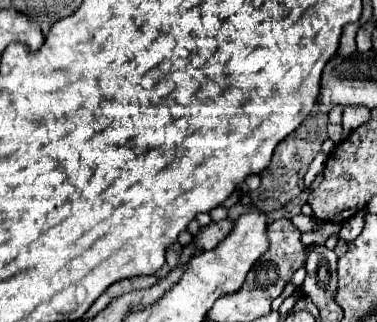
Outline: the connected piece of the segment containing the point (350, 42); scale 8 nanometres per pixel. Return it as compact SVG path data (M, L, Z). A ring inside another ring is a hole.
M352 23L352 25L346 25L344 27L344 33L342 33L342 41L340 41L340 49L338 49L338 55L346 57L346 55L352 55L356 51L356 31L358 31L360 23Z

